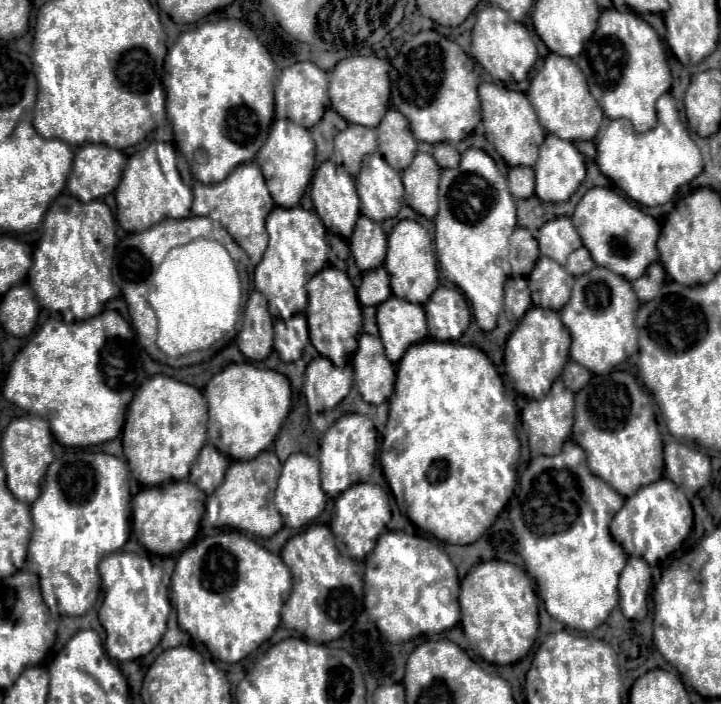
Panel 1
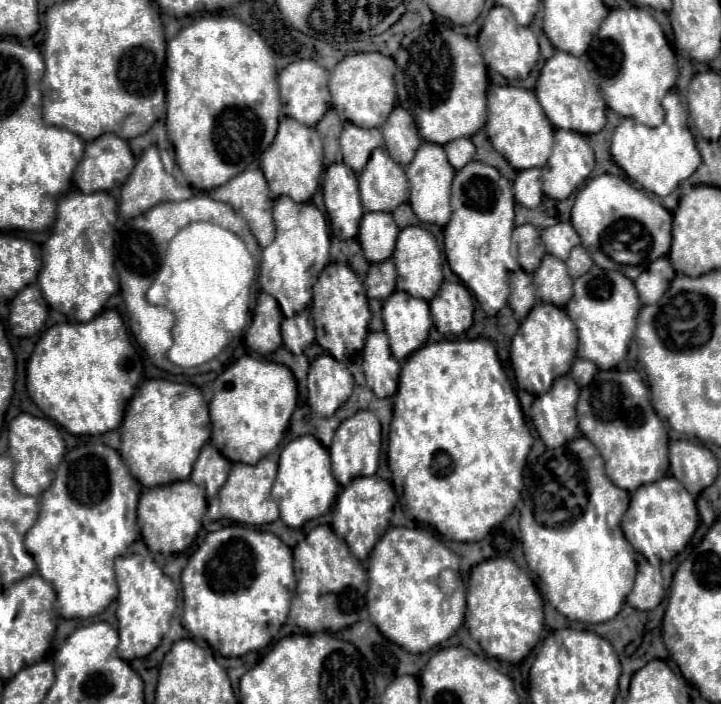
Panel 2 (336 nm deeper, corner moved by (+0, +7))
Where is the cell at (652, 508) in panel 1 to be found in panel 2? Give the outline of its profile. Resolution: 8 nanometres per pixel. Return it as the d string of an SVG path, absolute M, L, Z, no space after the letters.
M666 476L652 484L640 486L632 494L630 508L622 520L622 530L636 552L646 556L652 566L660 566L662 562L672 560L678 552L686 548L698 528L698 522L700 516L694 498L688 494L682 482L678 482L674 476Z

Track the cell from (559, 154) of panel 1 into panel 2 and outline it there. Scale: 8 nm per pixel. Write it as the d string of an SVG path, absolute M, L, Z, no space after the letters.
M556 130L552 156L542 168L544 194L554 200L566 200L590 176L594 166L594 152L586 136Z

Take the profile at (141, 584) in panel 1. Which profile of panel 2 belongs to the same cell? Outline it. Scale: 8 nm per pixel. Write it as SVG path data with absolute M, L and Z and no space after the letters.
M140 554L116 558L114 570L116 570L118 585L116 616L120 639L117 654L122 660L130 662L134 658L148 656L162 642L162 638L166 636L166 632L170 628L170 618L176 610L178 590L176 590L174 582L156 566L154 560L144 558Z

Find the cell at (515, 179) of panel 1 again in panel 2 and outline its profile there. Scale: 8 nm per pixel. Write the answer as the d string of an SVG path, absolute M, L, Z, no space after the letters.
M530 168L530 170L520 170L516 180L514 180L514 198L518 204L526 208L536 208L542 200L542 180L540 180L540 170Z

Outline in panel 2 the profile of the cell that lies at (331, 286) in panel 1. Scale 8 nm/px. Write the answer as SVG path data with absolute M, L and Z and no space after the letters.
M334 262L324 268L318 282L314 284L312 318L316 328L316 342L324 350L328 350L336 360L346 362L364 348L368 322L370 322L368 298L366 298L362 280L356 276L356 272L348 264Z

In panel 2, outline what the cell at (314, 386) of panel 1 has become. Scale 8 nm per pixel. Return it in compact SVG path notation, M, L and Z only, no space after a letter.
M324 354L318 356L308 374L308 404L318 416L332 416L352 394L354 376L350 370Z

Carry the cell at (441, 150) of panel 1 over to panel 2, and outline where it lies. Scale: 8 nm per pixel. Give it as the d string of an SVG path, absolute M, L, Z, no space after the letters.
M458 138L458 140L454 140L454 142L448 142L448 144L444 146L444 150L446 150L448 162L450 162L456 170L460 170L464 164L468 164L468 162L474 158L474 152L476 152L476 148L474 148L474 144L472 144L470 138Z

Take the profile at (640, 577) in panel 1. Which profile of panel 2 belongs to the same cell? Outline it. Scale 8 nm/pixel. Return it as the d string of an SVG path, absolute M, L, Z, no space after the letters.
M640 560L636 584L628 596L628 604L638 610L654 610L662 598L664 598L664 586L660 570L648 564L648 560Z

